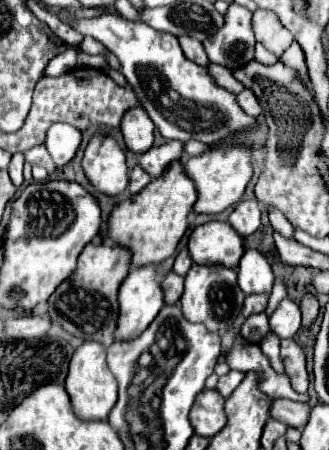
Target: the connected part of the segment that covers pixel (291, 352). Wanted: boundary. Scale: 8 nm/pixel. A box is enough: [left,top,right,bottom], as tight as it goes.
[280,339,308,393]

